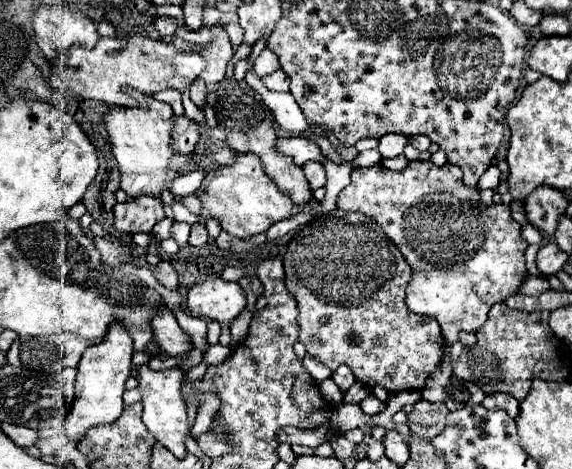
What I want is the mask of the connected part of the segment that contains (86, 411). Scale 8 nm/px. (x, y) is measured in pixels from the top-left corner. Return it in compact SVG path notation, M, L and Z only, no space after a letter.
M122 325L110 327L110 335L98 345L90 345L80 363L74 387L74 403L70 413L64 419L64 435L70 441L82 441L84 433L90 427L114 423L122 413L122 393L124 381L130 377L130 359L132 359L132 339Z

